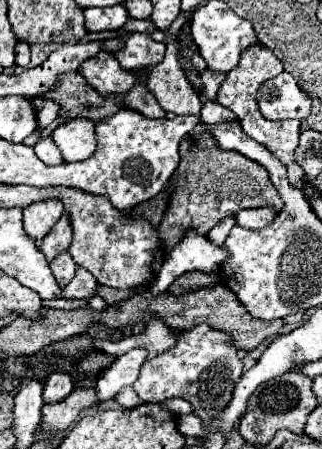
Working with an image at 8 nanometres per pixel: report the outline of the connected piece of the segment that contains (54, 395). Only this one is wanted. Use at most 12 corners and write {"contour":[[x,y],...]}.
{"contour":[[49,374],[45,404],[57,404],[73,392],[69,374]]}

